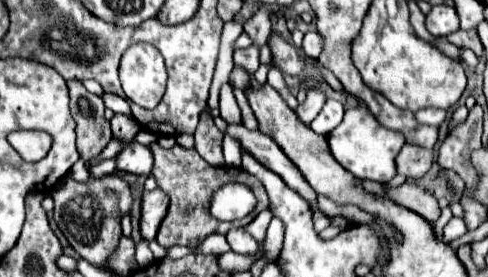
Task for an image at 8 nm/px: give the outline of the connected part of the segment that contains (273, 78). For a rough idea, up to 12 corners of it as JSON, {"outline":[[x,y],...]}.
{"outline":[[271,67],[267,82],[272,85],[290,108],[298,101],[293,96],[279,69]]}

